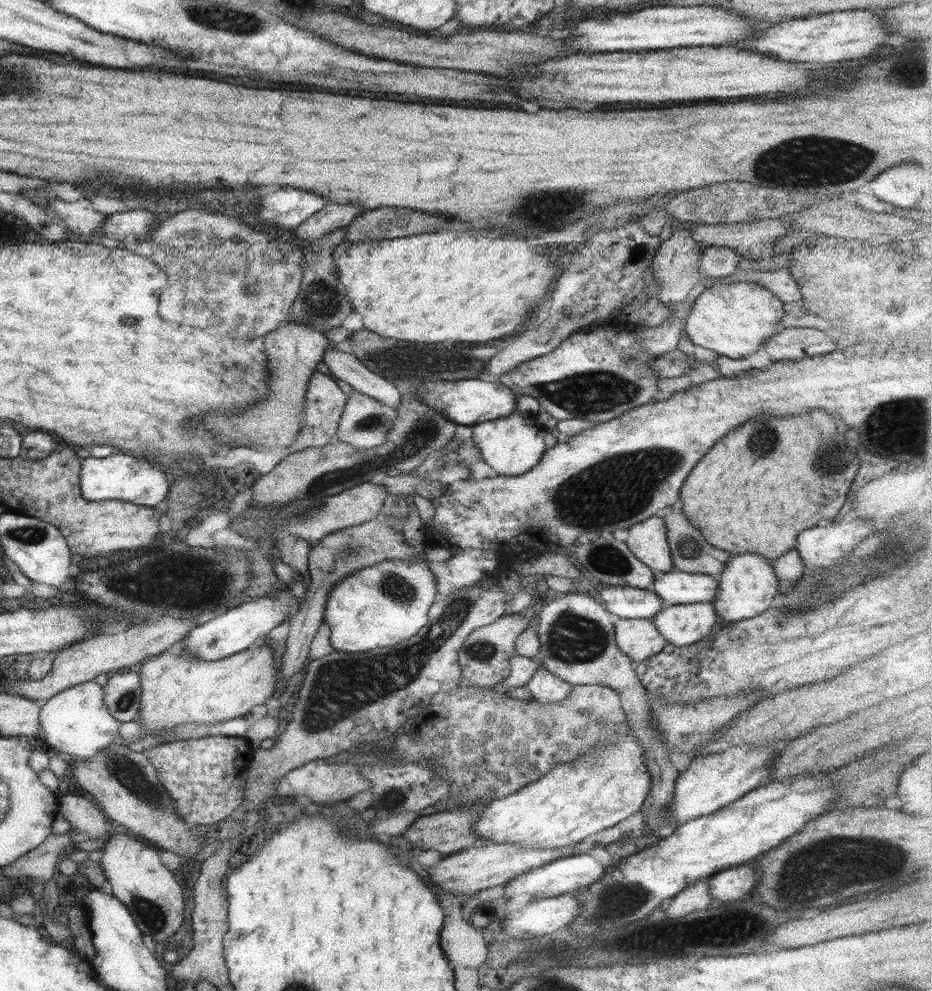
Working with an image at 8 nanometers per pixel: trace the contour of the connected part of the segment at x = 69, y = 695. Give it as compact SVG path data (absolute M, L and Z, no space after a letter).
M87 681L62 690L40 703L40 742L44 748L55 748L77 760L91 760L97 750L118 738L120 721L113 718L103 704L103 688Z

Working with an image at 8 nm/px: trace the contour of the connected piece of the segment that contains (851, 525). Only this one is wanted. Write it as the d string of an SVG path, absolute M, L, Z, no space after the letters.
M850 516L837 523L821 523L802 530L797 534L794 548L799 551L804 569L819 569L821 571L821 568L839 566L847 553L851 552L851 549L871 532L869 520Z

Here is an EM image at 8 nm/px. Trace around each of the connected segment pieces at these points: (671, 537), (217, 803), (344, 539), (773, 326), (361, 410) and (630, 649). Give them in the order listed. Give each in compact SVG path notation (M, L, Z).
M677 499L673 505L662 508L659 511L661 520L665 522L665 536L668 542L672 568L677 571L704 574L713 579L720 580L721 572L725 568L726 562L731 557L727 551L709 545L701 533L691 523L687 523L683 511L681 511L681 501Z
M206 736L201 738L187 738L173 742L155 745L155 748L142 752L149 764L155 768L157 779L163 785L168 797L175 804L176 814L189 828L196 829L213 825L221 820L226 820L242 804L244 792L237 783L233 782L233 776L241 772L245 766L249 766L252 750L245 737L235 736Z
M383 518L373 520L335 530L327 534L319 543L311 549L308 560L309 586L303 591L303 600L298 607L287 617L289 630L285 640L285 650L280 656L280 678L288 680L295 672L304 666L310 642L322 626L324 609L329 590L345 578L349 572L355 572L359 568L378 566L383 560L403 560L403 562L416 562L417 551L411 547L402 533L393 531Z
M737 280L713 283L703 289L690 306L683 320L683 331L694 346L711 350L731 360L743 359L762 349L764 342L781 330L778 324L786 304L757 282Z
M351 391L338 420L335 438L355 450L371 450L385 442L395 411L377 400Z
M618 619L613 626L617 648L633 662L655 656L667 643L651 619Z

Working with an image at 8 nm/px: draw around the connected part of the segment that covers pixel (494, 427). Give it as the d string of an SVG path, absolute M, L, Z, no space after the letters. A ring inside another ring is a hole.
M513 412L506 417L475 424L471 440L479 449L481 461L495 470L499 476L511 477L527 472L540 462L546 450L543 438L547 431L549 430L538 423L531 414Z

